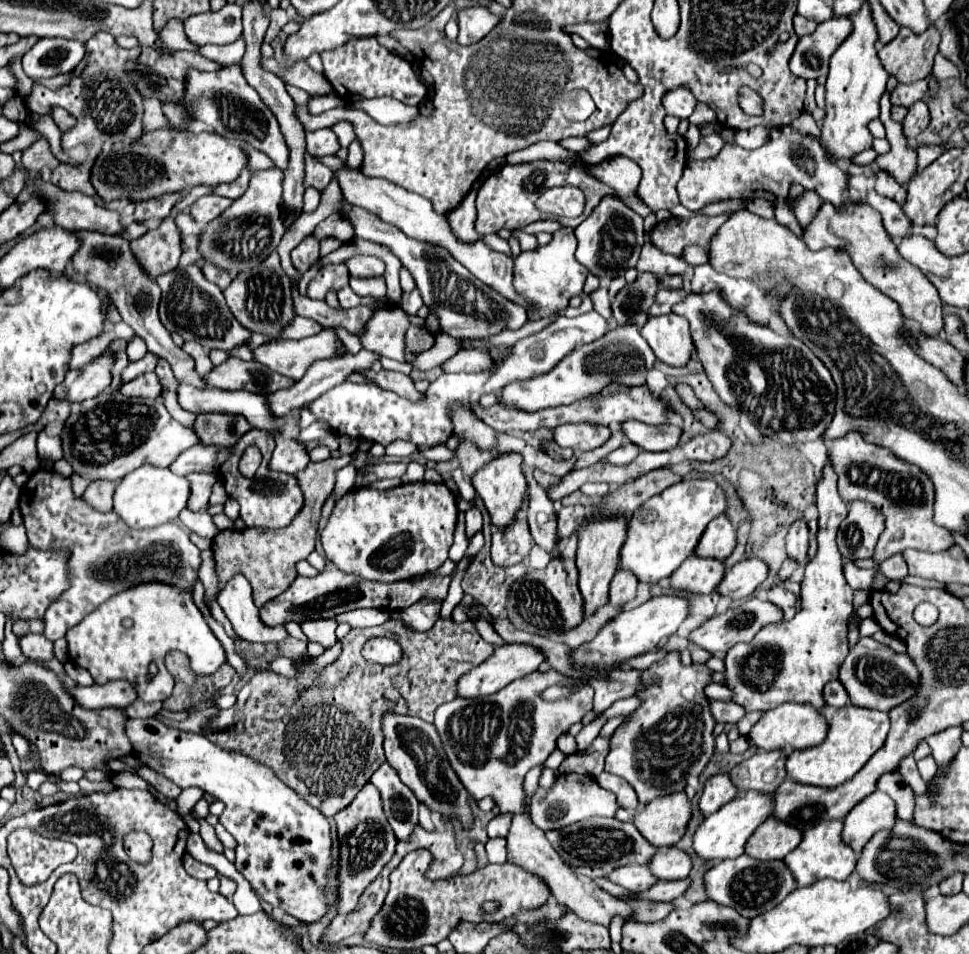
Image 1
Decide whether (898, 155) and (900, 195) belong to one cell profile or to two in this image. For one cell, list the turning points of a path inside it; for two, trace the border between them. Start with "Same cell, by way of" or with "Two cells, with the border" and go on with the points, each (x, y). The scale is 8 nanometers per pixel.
Two cells, with the border (876, 170), (886, 171), (886, 173), (889, 173), (892, 177), (894, 177), (894, 179), (896, 179), (898, 183), (907, 186)

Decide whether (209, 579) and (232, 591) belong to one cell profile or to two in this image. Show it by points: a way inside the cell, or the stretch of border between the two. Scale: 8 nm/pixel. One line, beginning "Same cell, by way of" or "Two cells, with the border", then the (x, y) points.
Two cells, with the border (221, 585), (217, 598), (218, 603), (224, 610), (225, 616), (232, 623), (234, 631), (242, 640)

